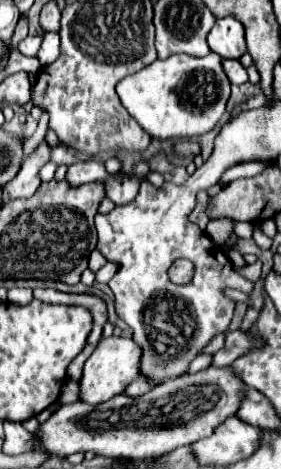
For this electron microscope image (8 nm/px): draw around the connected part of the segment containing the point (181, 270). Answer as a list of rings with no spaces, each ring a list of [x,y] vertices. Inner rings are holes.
[[[186,259],[176,260],[168,270],[168,276],[174,283],[189,283],[193,277],[194,266]]]

